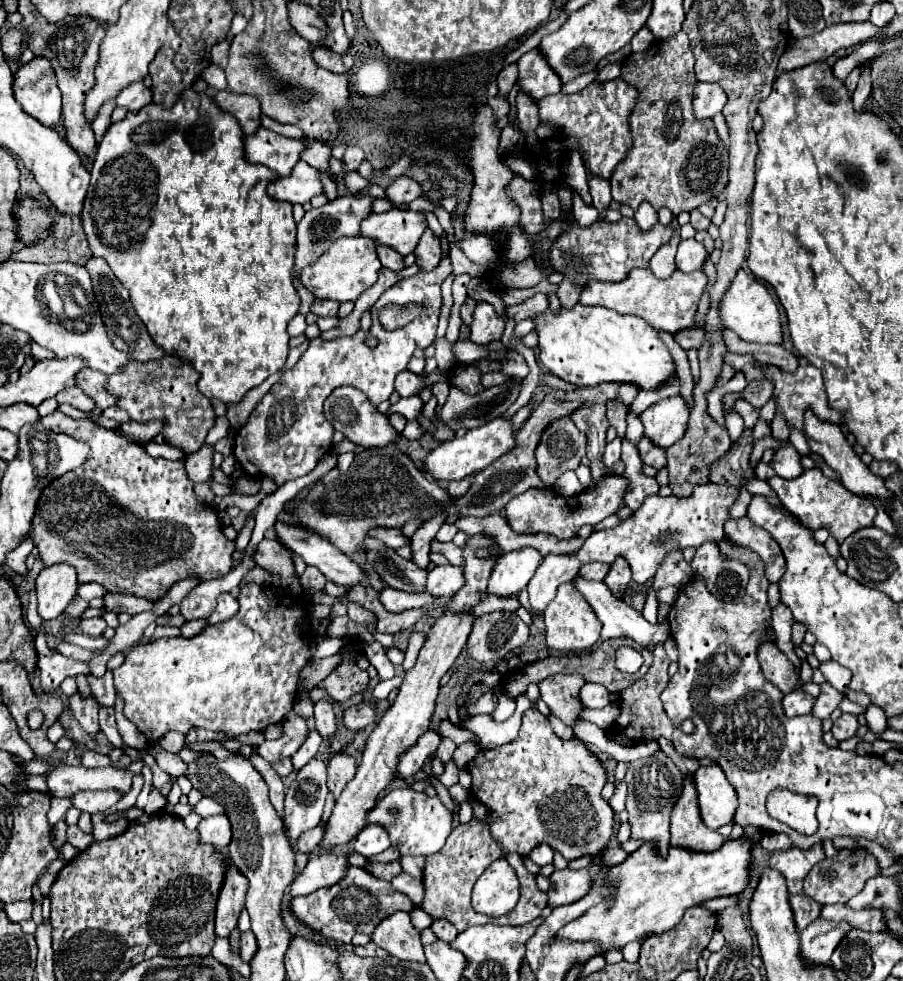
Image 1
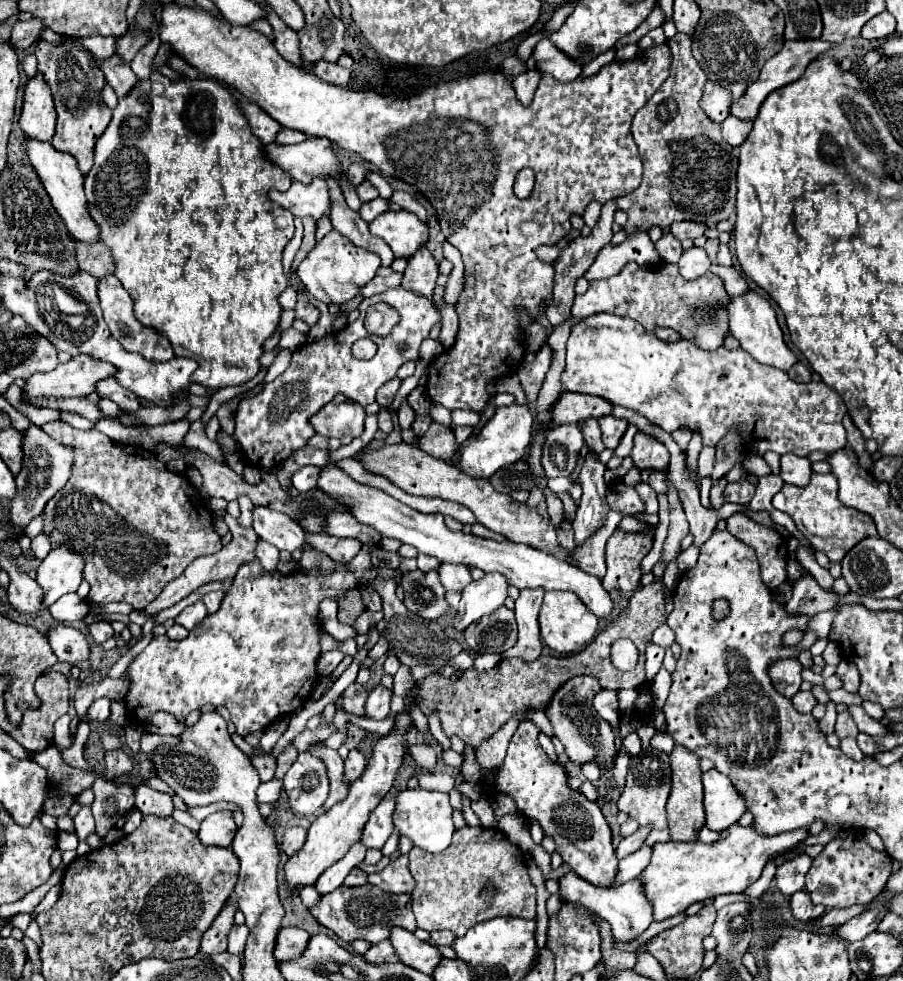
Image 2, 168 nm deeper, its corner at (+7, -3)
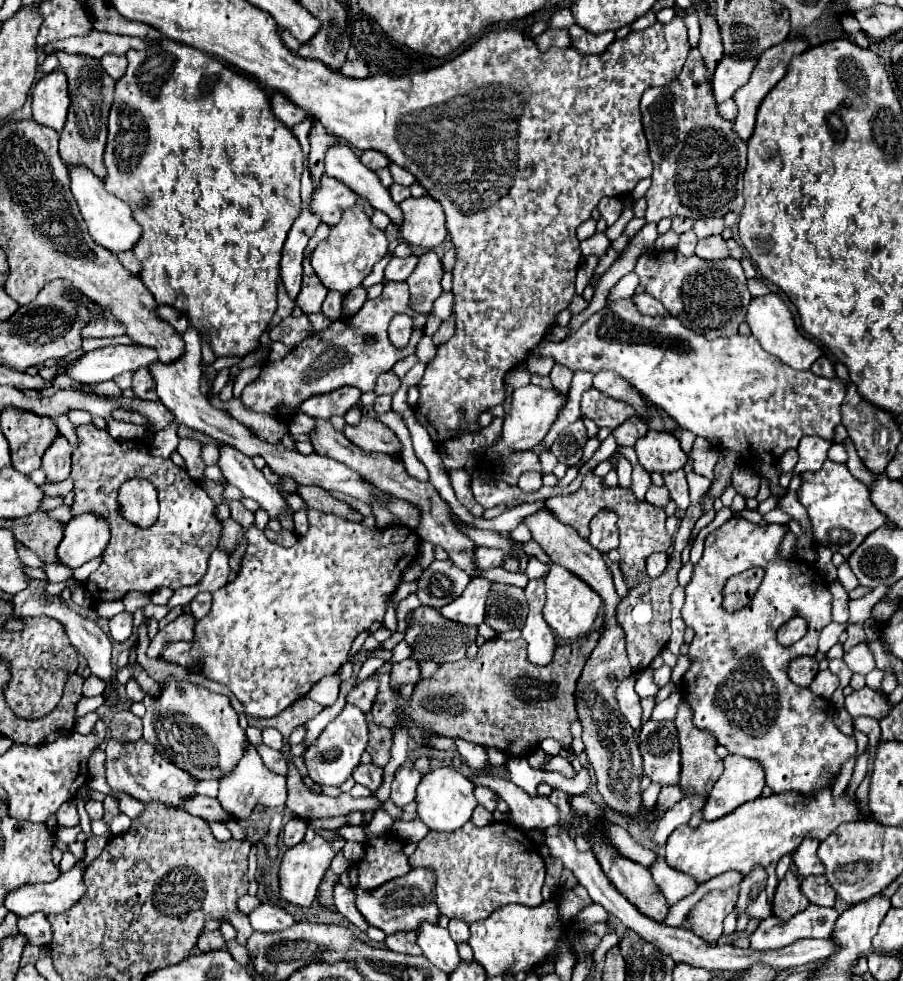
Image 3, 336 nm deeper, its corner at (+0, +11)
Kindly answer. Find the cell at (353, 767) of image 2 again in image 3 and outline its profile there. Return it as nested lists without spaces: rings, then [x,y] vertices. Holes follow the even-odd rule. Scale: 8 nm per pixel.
[[[376,723],[368,725],[368,753],[376,767],[384,767],[390,759],[390,745],[392,745],[392,731],[380,727]]]

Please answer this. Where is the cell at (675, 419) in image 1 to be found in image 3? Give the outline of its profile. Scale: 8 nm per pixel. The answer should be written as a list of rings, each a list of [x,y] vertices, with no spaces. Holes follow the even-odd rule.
[[[652,429],[644,437],[640,437],[640,441],[636,441],[634,449],[638,453],[640,465],[650,473],[676,471],[682,469],[686,463],[686,455],[680,449],[676,437],[666,433],[652,433]]]

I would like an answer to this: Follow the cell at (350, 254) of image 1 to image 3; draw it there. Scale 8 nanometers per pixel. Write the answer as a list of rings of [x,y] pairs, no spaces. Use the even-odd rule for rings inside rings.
[[[356,205],[354,209],[342,213],[340,223],[334,225],[330,229],[330,235],[312,251],[310,263],[326,289],[348,293],[350,289],[356,289],[362,283],[362,279],[372,271],[372,267],[380,259],[384,259],[386,253],[388,241],[384,237],[384,231],[376,229],[370,223],[370,217],[364,215],[362,205]]]

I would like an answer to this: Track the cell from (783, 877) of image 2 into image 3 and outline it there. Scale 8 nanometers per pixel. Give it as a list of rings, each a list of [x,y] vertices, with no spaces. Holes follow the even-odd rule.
[[[804,841],[796,853],[792,853],[792,861],[798,869],[800,877],[808,877],[808,875],[822,875],[824,873],[824,865],[820,863],[818,855],[818,841]]]

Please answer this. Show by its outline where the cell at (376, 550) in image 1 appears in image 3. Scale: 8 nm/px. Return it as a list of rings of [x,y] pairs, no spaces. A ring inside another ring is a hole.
[[[450,559],[446,561],[434,561],[428,569],[422,571],[418,583],[418,599],[422,605],[440,609],[460,597],[460,593],[466,589],[470,577],[458,569]]]

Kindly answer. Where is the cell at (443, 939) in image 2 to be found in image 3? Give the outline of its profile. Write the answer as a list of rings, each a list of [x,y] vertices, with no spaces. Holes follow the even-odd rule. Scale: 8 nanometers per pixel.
[[[450,919],[448,931],[450,931],[450,935],[452,935],[452,939],[454,939],[456,943],[460,943],[460,941],[468,941],[470,929],[468,929],[468,925],[466,925],[464,921],[460,921],[460,919]]]

